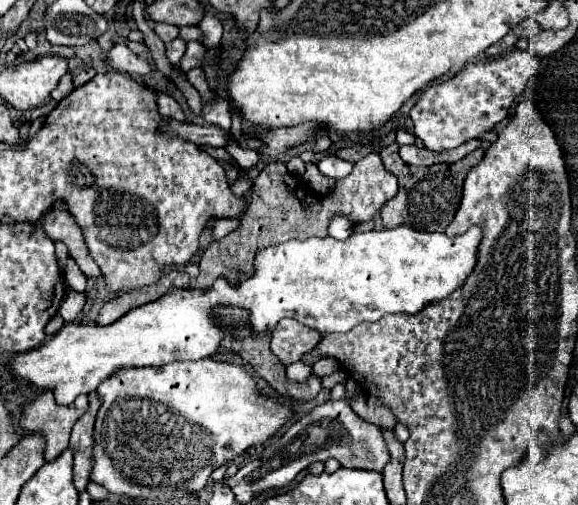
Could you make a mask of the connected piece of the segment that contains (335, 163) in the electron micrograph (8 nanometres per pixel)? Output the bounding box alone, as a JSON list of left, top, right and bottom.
[317,155,353,179]

